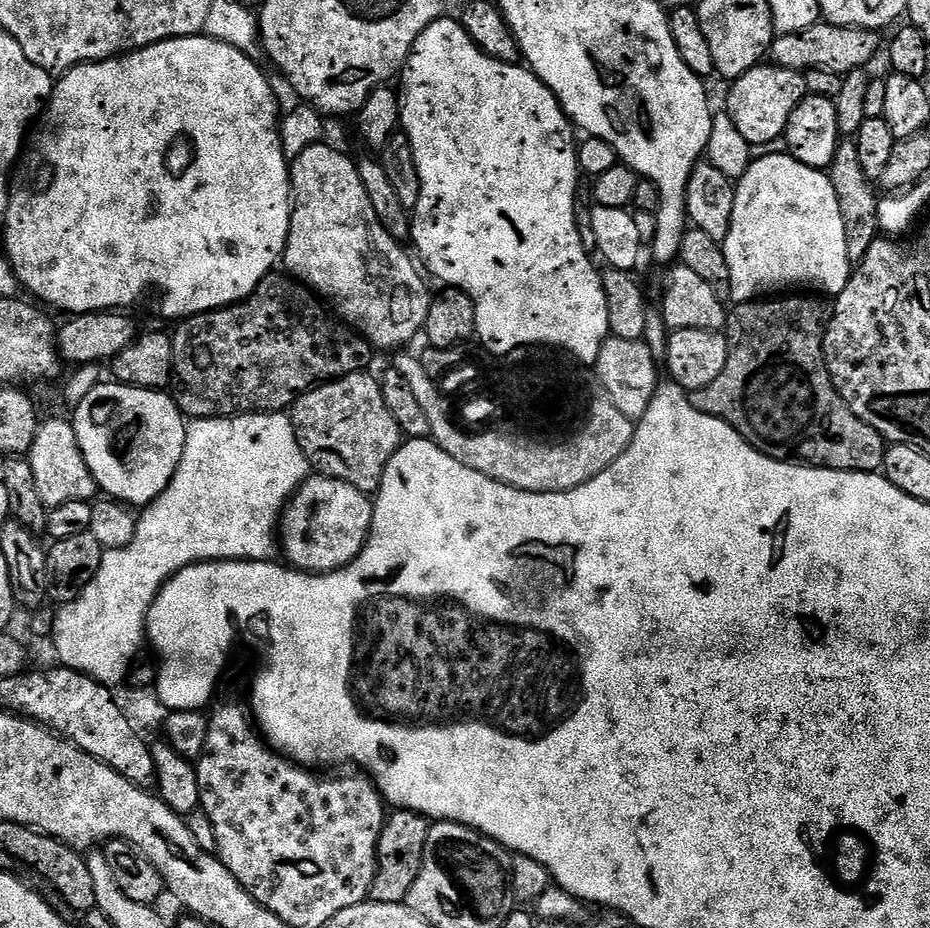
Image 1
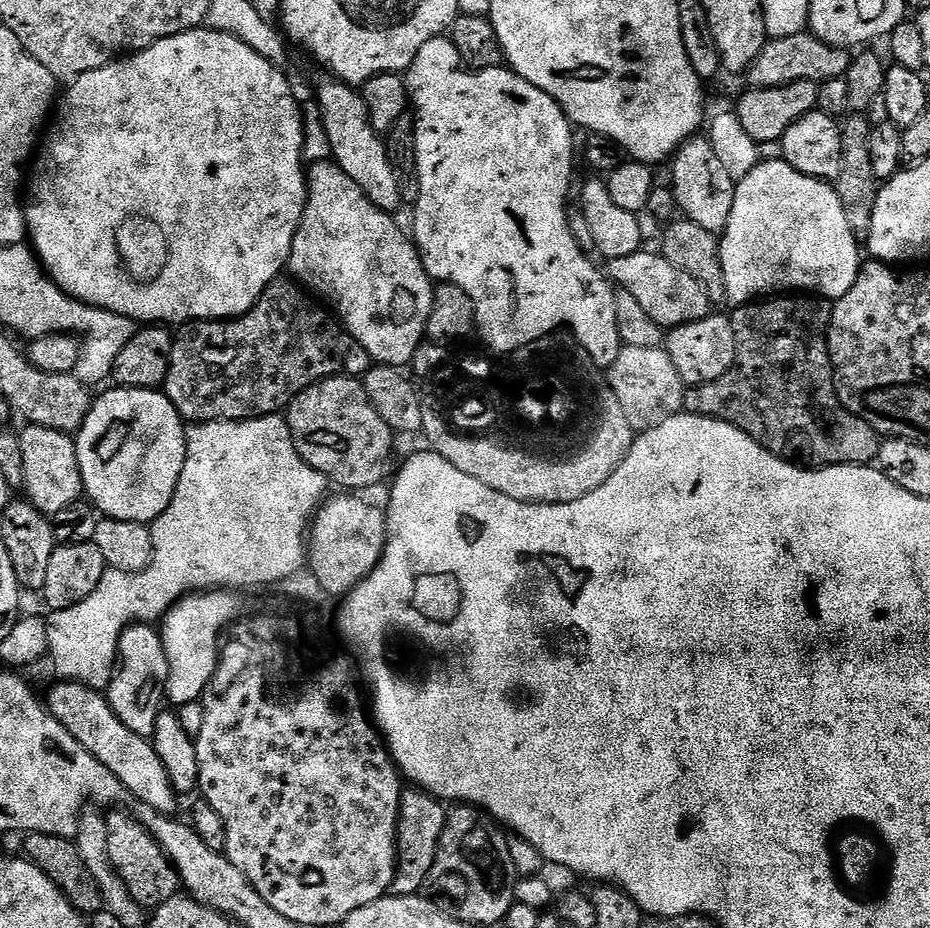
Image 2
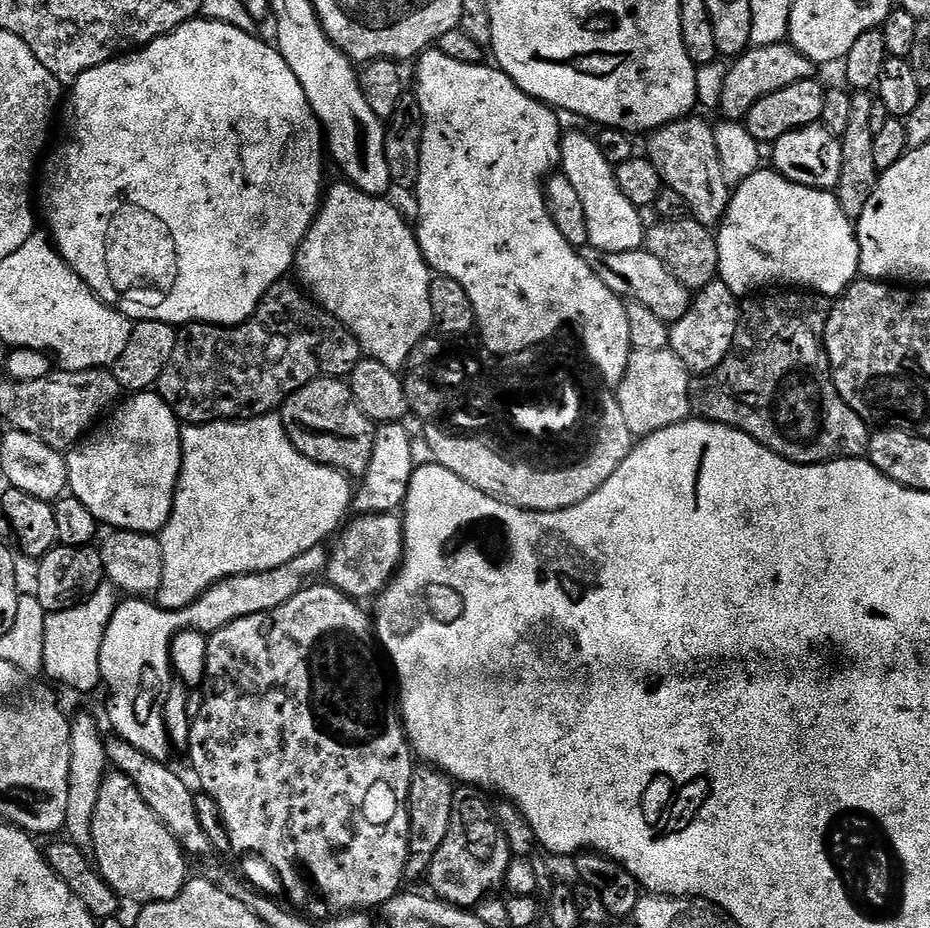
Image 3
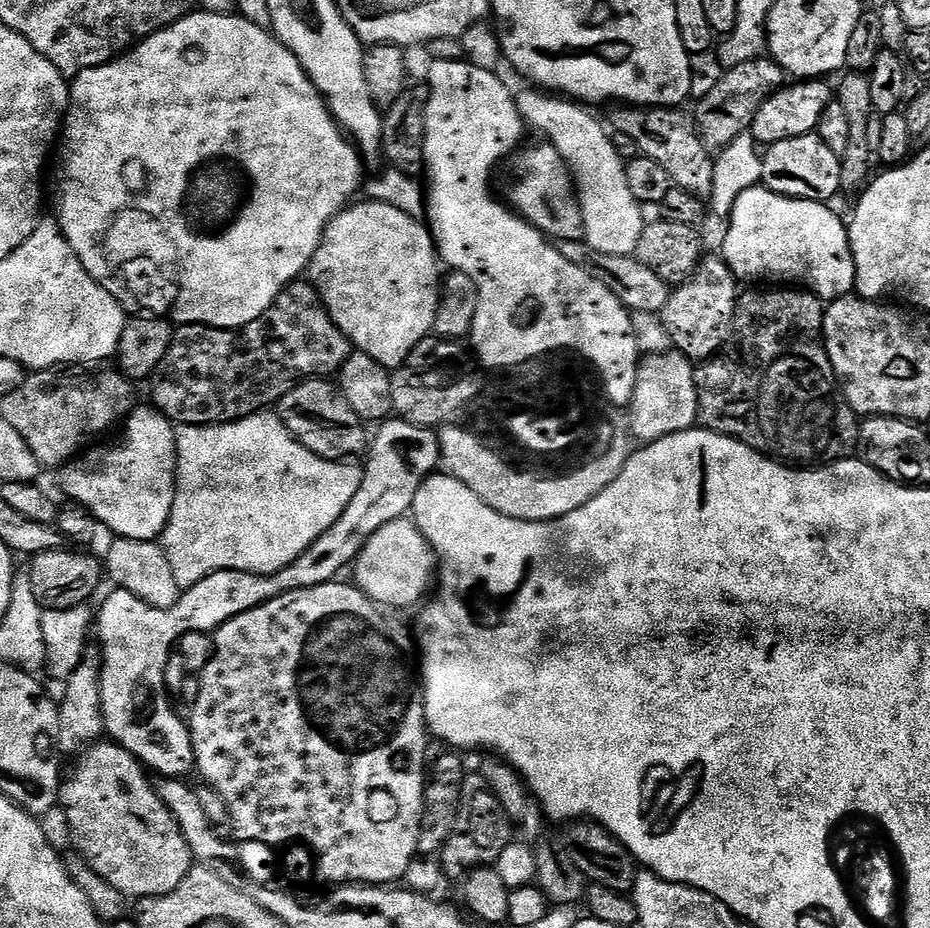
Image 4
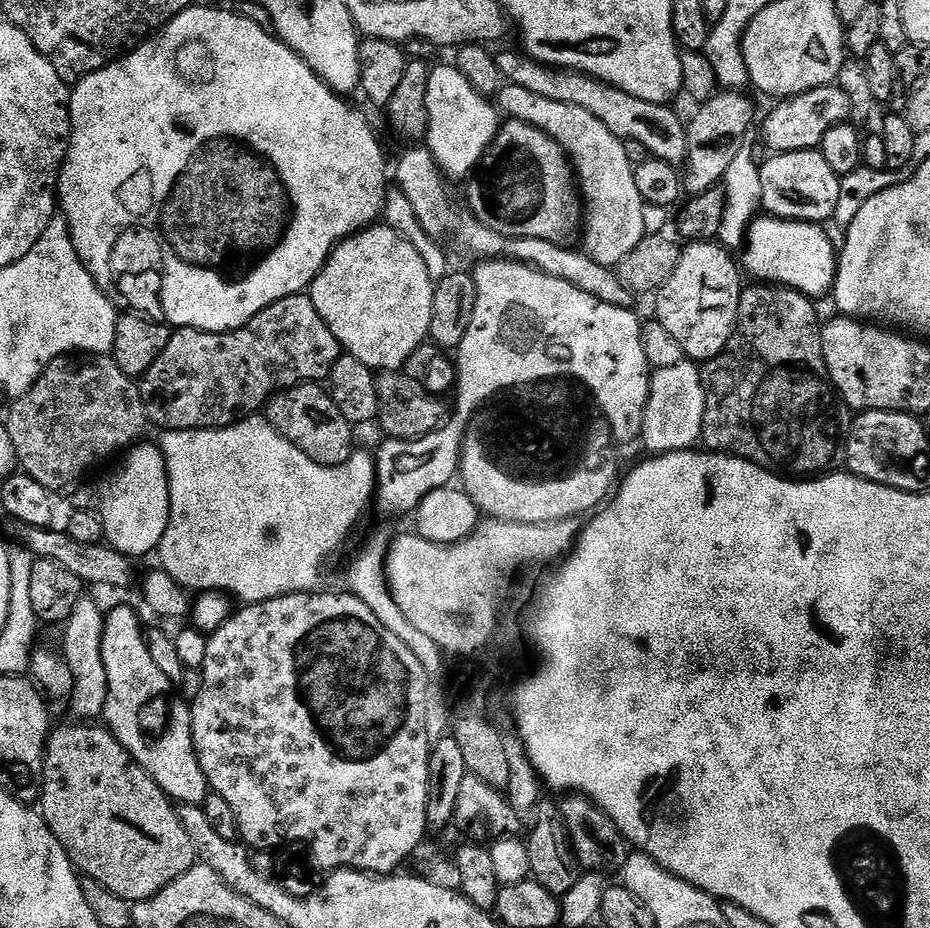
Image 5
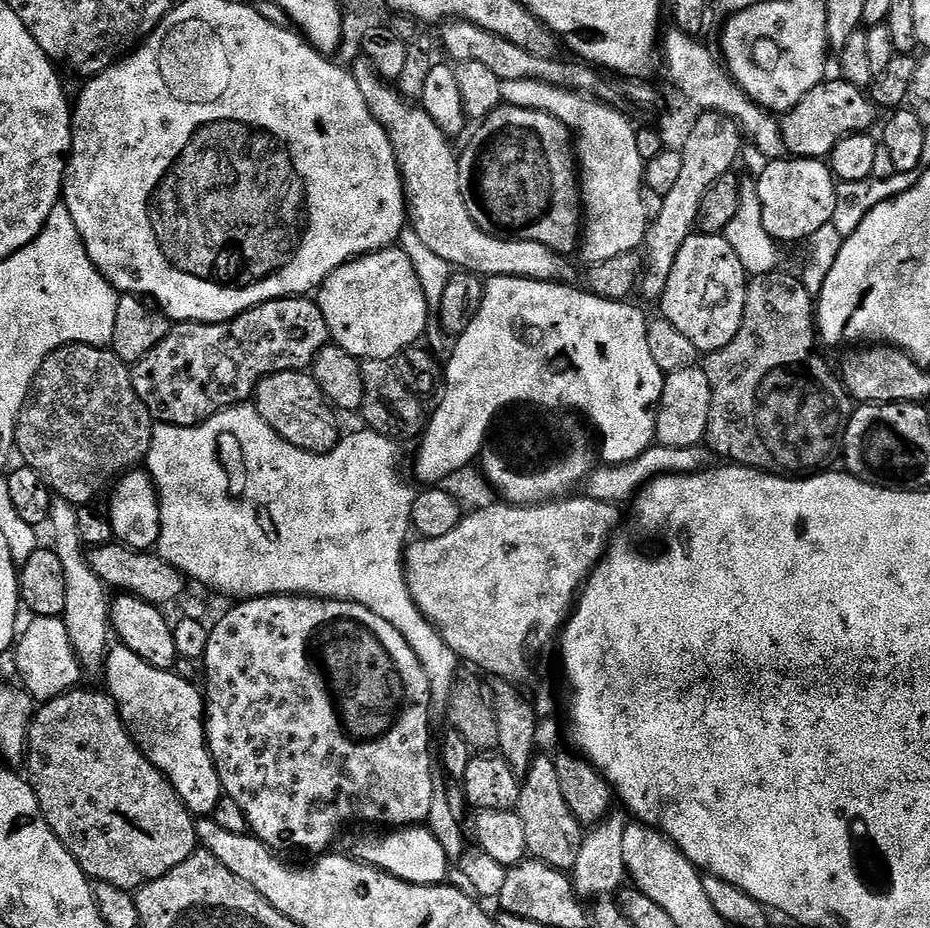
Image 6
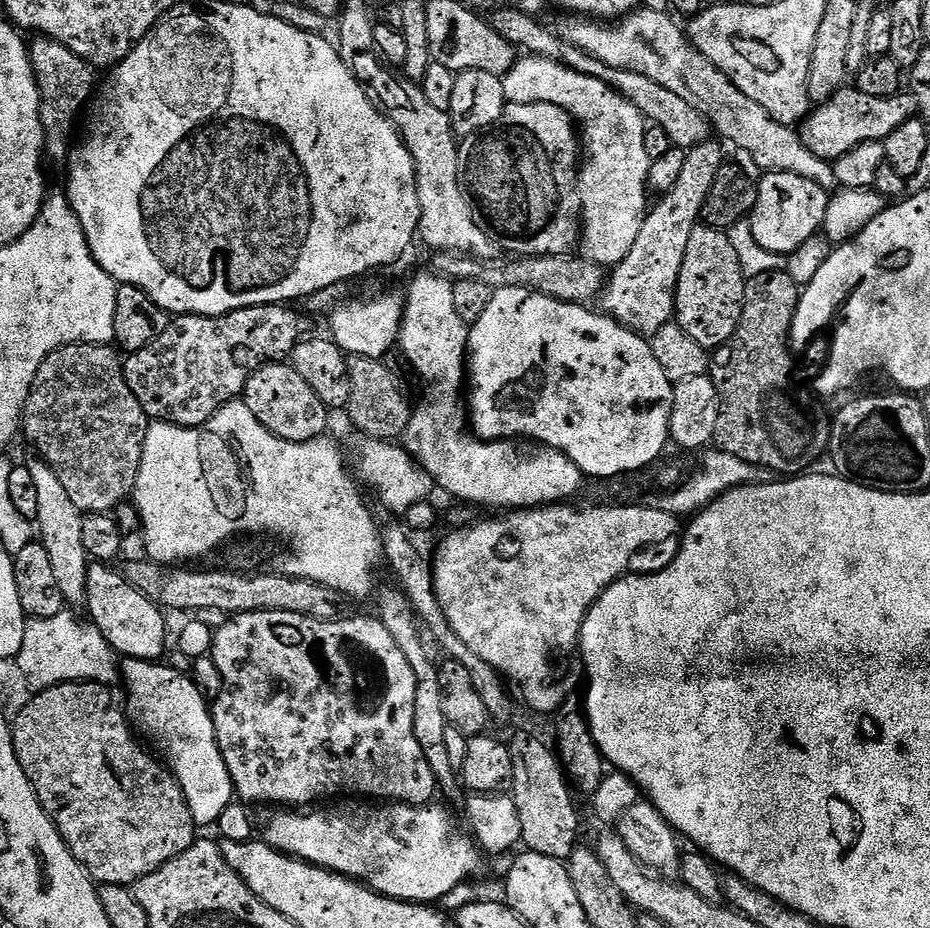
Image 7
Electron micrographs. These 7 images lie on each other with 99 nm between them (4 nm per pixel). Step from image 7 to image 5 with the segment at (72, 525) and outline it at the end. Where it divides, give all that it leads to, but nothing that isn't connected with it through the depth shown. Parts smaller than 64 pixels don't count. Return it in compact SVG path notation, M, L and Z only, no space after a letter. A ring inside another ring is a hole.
M88 596L77 599L71 614L66 618L64 648L62 655L68 664L72 676L72 688L68 702L73 712L82 718L101 717L106 704L107 676L101 656L105 615L103 609Z

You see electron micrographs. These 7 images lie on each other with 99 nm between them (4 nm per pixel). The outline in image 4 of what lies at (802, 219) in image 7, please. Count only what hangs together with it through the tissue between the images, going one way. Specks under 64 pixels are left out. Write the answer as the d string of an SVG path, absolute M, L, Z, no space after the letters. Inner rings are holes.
M818 134L799 136L767 145L762 156L763 183L782 196L795 196L798 200L831 201L831 196L841 191L841 157Z

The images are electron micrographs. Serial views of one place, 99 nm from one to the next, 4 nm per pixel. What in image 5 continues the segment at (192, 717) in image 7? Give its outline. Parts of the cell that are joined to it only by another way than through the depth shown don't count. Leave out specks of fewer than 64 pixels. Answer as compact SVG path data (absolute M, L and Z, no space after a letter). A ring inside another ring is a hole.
M118 606L107 611L101 656L107 676L102 718L108 730L173 801L203 805L210 789L192 745L191 711L178 700L170 708L168 700L173 681L157 665L151 647L149 650L144 642L140 622L130 607Z

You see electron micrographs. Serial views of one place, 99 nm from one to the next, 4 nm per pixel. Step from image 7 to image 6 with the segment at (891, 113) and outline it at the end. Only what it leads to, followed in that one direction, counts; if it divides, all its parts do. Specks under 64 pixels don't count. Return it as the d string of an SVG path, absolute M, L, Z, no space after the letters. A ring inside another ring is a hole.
M843 78L825 79L824 83L814 86L798 106L783 113L780 129L785 149L793 157L806 160L824 160L832 155L834 146L842 142L852 132L868 132L876 120L876 108L867 100L865 93Z

